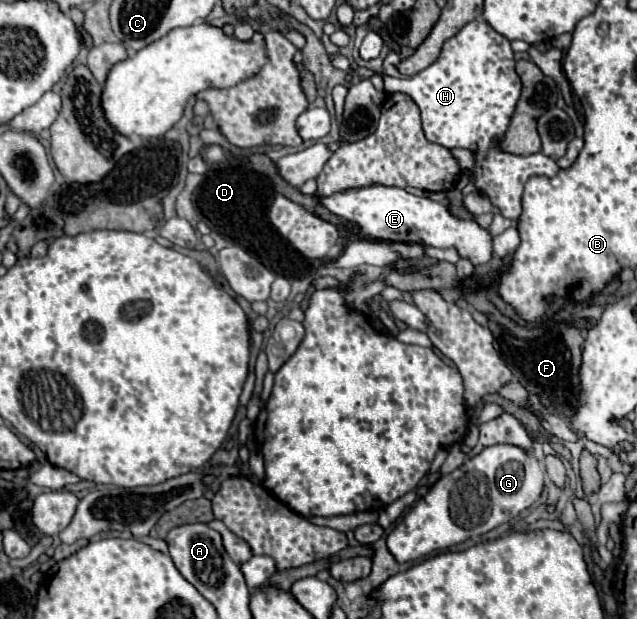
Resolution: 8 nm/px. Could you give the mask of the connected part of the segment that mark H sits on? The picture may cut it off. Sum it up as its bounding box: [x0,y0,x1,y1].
[384,21,560,217]

